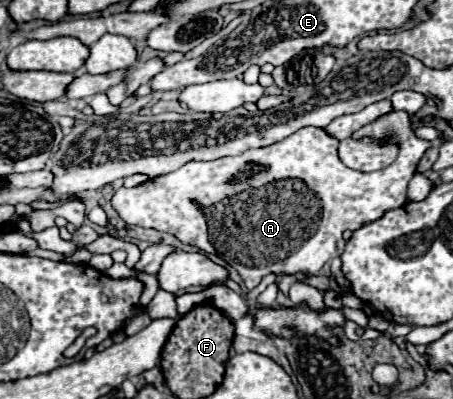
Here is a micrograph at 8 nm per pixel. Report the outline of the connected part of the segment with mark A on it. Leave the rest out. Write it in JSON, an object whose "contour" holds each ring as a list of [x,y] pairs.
{"contour":[[[389,111],[377,117],[373,123],[357,129],[353,139],[361,137],[387,137],[391,135],[399,143],[399,155],[393,165],[363,173],[345,167],[337,155],[339,139],[325,133],[319,127],[303,127],[287,139],[273,143],[269,147],[249,149],[237,157],[221,157],[213,161],[189,161],[173,173],[153,177],[133,189],[119,187],[111,205],[119,217],[129,225],[151,227],[175,235],[179,241],[199,247],[203,253],[221,255],[237,273],[241,275],[247,289],[259,285],[259,281],[269,275],[295,275],[307,273],[315,275],[325,263],[343,253],[343,231],[359,229],[365,223],[379,219],[387,209],[401,207],[407,199],[407,185],[417,171],[417,163],[431,141],[423,141],[413,133],[411,119],[405,111]]]}

